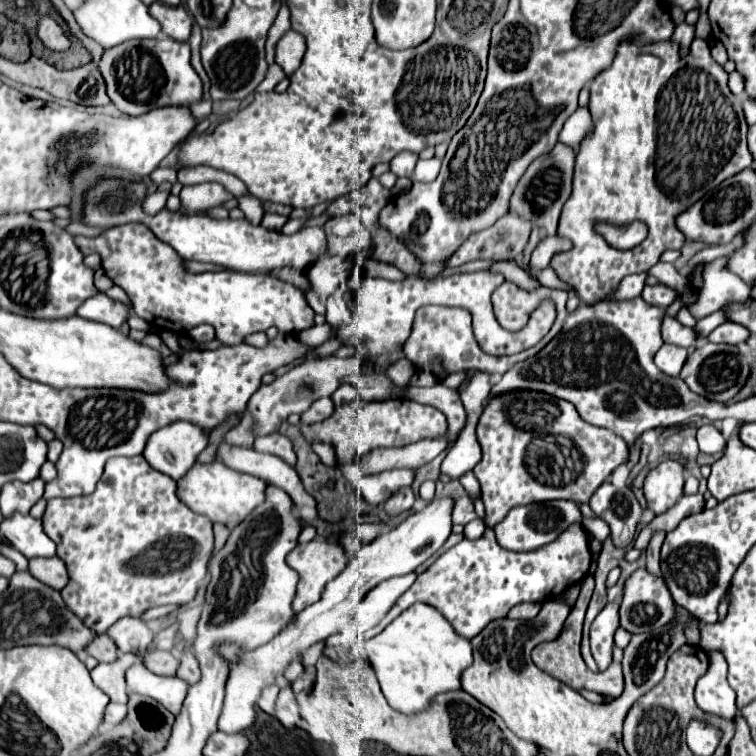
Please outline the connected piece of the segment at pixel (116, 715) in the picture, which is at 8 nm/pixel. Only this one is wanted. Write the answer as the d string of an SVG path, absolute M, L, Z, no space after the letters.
M110 703L104 711L104 723L106 725L116 725L126 717L126 705L118 705L118 703Z

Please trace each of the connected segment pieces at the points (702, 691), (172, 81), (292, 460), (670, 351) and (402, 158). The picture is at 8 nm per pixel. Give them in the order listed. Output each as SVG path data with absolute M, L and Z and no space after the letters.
M708 653L710 665L708 671L698 679L696 685L696 703L706 713L716 713L720 717L734 717L734 689L726 681L726 661L722 653Z
M170 37L124 41L104 51L98 69L110 101L126 115L142 115L168 105L192 105L202 99L202 81L190 65L188 43L172 41Z
M272 433L270 437L260 437L254 441L254 449L260 453L270 453L276 455L280 459L284 459L290 467L296 465L296 455L292 451L292 443L288 437L280 435L280 433Z
M664 343L658 353L654 355L654 363L656 367L666 373L666 375L672 375L672 377L678 377L680 371L682 371L682 365L688 357L688 351L684 347L678 347L678 345L668 345Z
M406 151L406 153L396 155L396 157L390 161L390 167L392 167L392 171L394 171L398 177L410 177L412 171L414 171L416 161L418 161L418 155Z

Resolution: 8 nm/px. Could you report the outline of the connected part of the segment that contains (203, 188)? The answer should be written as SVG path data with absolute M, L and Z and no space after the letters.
M198 183L184 187L180 193L182 199L182 213L196 213L200 209L210 209L210 207L220 207L228 199L232 199L232 193L228 193L220 183Z

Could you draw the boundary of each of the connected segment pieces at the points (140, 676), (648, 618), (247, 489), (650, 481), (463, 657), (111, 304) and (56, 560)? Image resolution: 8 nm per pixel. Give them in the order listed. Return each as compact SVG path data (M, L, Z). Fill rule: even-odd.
M140 661L134 663L126 671L126 685L128 685L128 691L132 691L132 693L142 693L142 695L154 697L168 711L172 711L174 717L178 717L184 695L188 691L188 683L184 679L154 675Z
M636 569L624 585L624 597L620 605L620 627L624 627L630 633L644 633L658 629L666 623L670 623L676 615L676 605L672 601L672 595L664 583L662 577L648 573L646 569Z
M222 461L214 463L194 463L192 469L176 483L176 491L180 501L184 501L194 513L206 515L212 523L220 521L228 525L228 529L236 527L256 505L264 501L266 483L254 475L234 471L226 467Z
M674 459L658 463L644 479L644 497L648 509L656 515L668 511L684 493L684 465Z
M424 603L408 607L382 633L368 639L366 653L388 705L400 713L422 711L434 695L460 689L460 673L472 665L470 641L460 637L438 609Z
M98 293L90 299L86 299L80 309L78 309L78 317L88 319L88 321L98 321L98 323L106 323L114 329L120 329L122 323L128 319L130 307L122 301L114 301L104 293Z
M36 557L28 561L28 571L32 577L56 591L60 591L68 583L68 571L60 557Z

